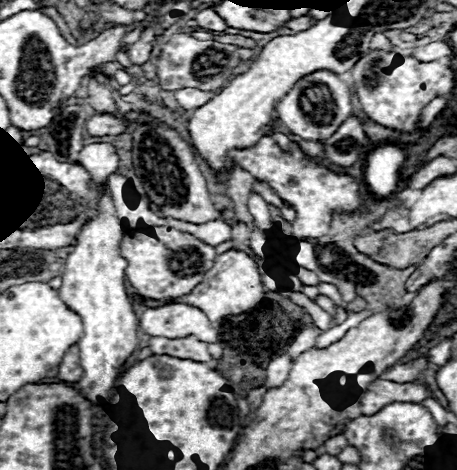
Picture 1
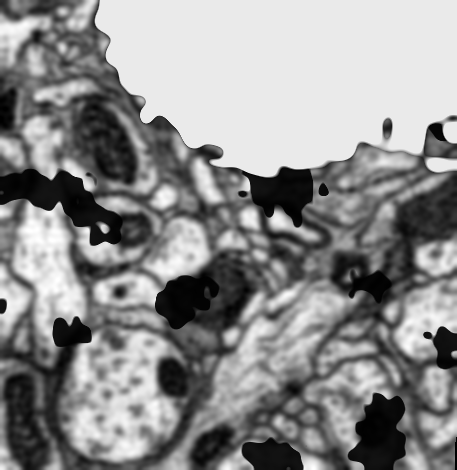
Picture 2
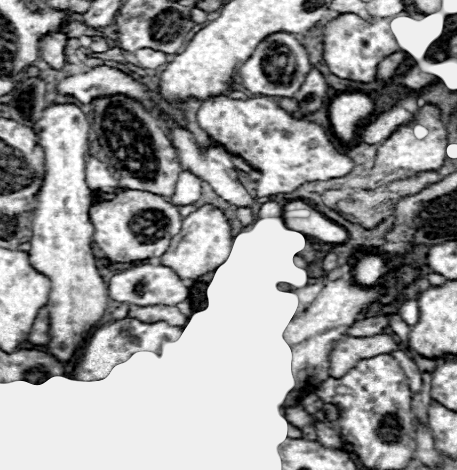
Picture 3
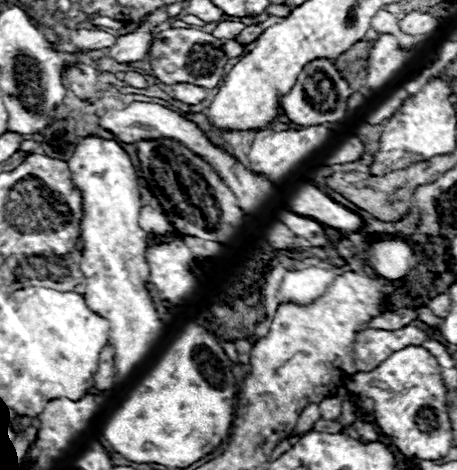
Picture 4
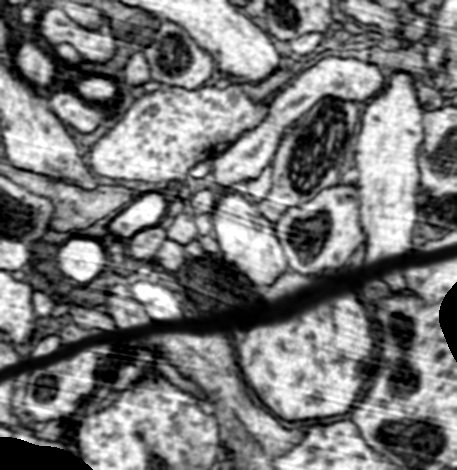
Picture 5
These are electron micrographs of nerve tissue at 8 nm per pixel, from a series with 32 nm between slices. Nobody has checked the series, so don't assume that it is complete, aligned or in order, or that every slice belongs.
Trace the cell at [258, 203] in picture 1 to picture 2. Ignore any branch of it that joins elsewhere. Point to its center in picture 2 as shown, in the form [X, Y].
[205, 185]

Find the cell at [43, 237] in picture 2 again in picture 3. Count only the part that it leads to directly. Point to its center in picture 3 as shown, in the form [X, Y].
[62, 241]

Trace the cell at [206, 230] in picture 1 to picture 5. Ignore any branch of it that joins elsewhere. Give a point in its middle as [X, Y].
[258, 189]

